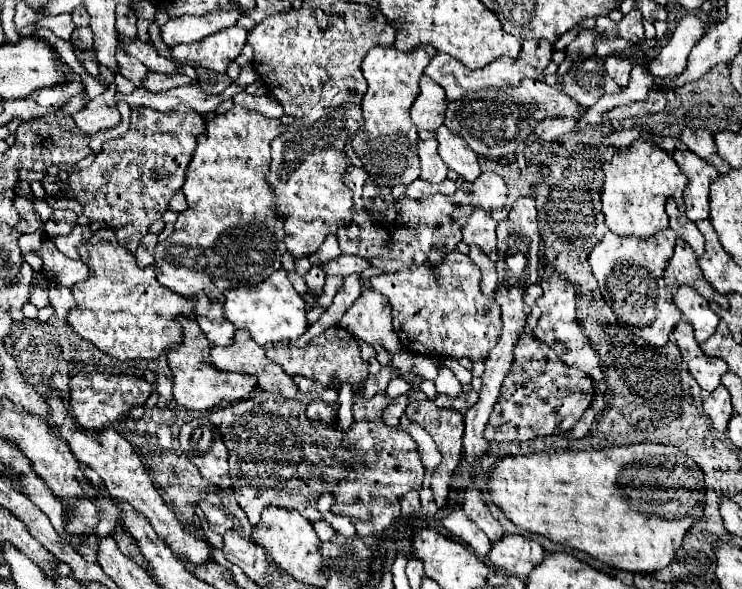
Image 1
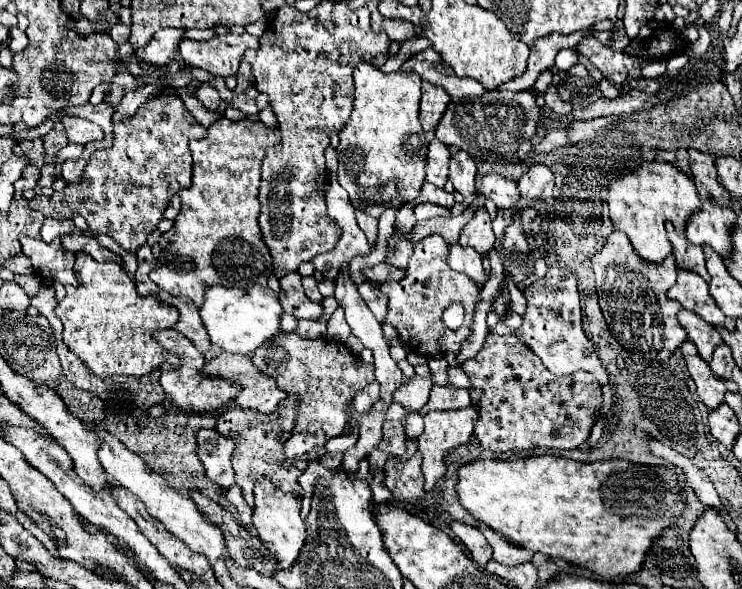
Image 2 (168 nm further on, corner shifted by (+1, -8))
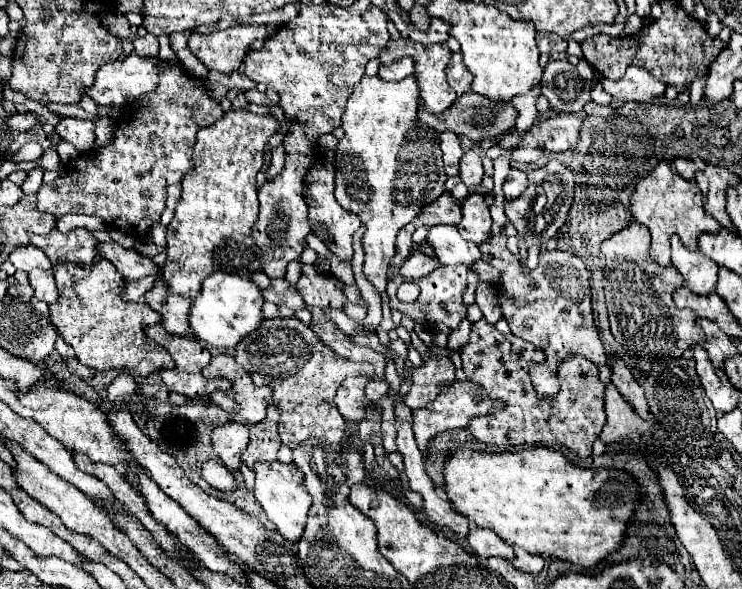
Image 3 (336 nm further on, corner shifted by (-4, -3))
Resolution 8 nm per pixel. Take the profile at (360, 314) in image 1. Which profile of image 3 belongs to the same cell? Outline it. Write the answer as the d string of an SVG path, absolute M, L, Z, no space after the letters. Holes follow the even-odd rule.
M415 75L395 83L363 77L353 87L343 113L345 137L339 141L335 155L335 197L365 225L361 239L365 251L363 271L379 293L387 287L387 269L395 255L393 241L399 229L411 223L423 205L445 191L447 175L439 139L435 139L435 131L419 121L417 107L419 87Z

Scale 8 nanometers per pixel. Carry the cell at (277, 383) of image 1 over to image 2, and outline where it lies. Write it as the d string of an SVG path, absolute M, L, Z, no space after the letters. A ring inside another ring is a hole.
M222 352L220 356L204 364L204 372L208 376L238 382L242 386L242 392L236 396L236 404L240 408L272 414L274 410L278 410L280 402L288 396L282 390L278 390L276 380L272 376L256 370L254 362L248 356Z

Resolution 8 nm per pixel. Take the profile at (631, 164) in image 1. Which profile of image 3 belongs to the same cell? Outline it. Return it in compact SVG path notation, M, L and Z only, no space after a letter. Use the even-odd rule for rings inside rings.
M661 161L635 189L631 195L631 213L635 221L641 221L651 231L651 257L659 265L667 267L669 261L669 237L679 235L687 249L697 249L697 239L703 233L719 233L721 225L713 221L701 203L701 191L697 189L695 181L683 179L673 165Z

